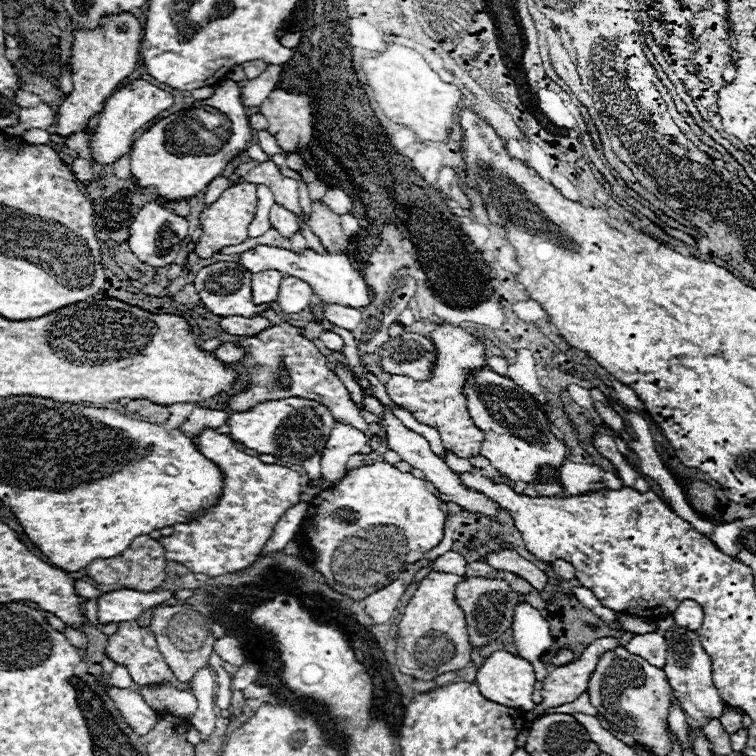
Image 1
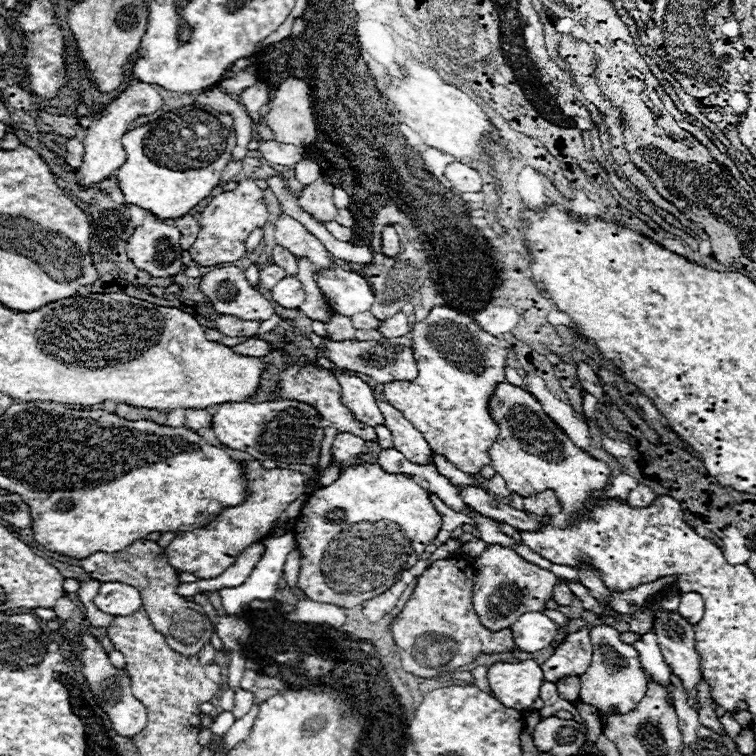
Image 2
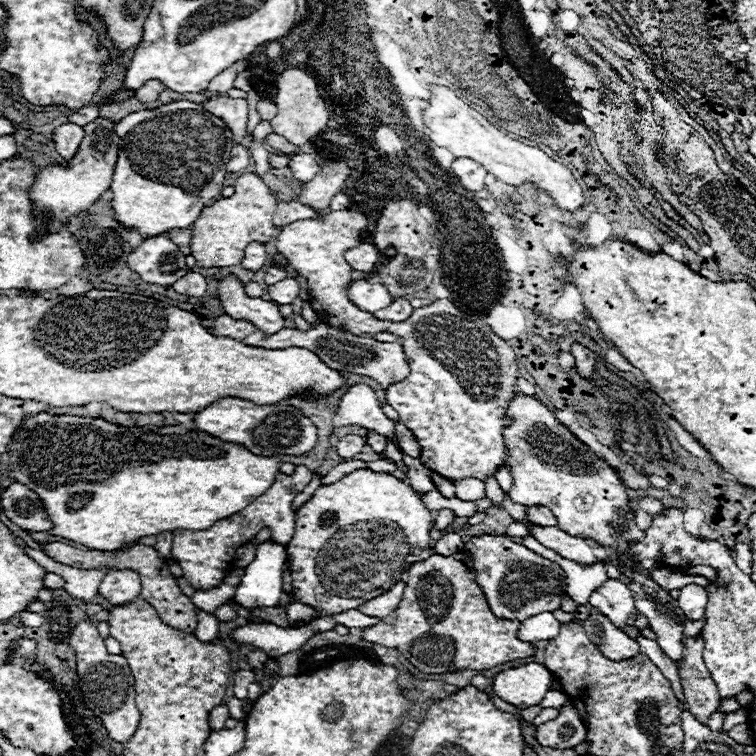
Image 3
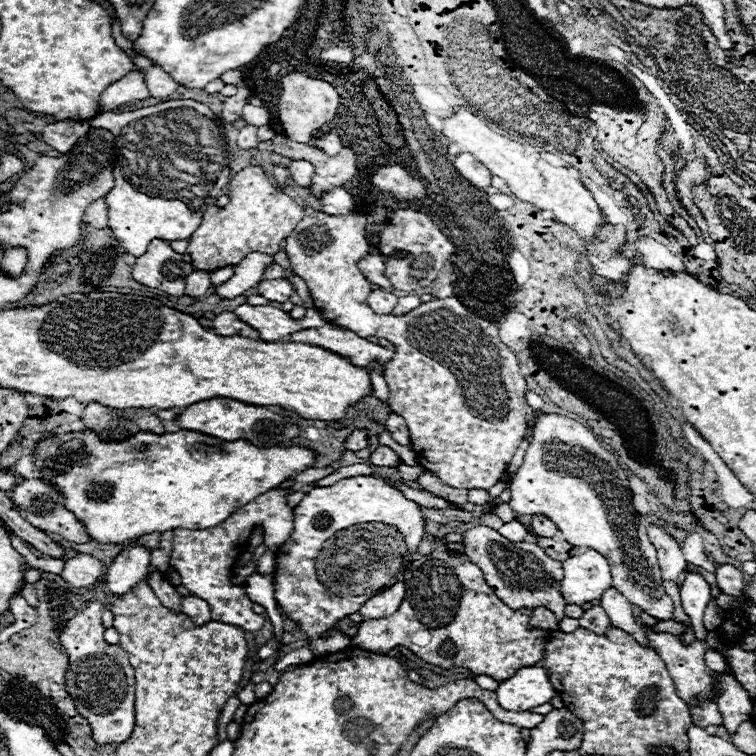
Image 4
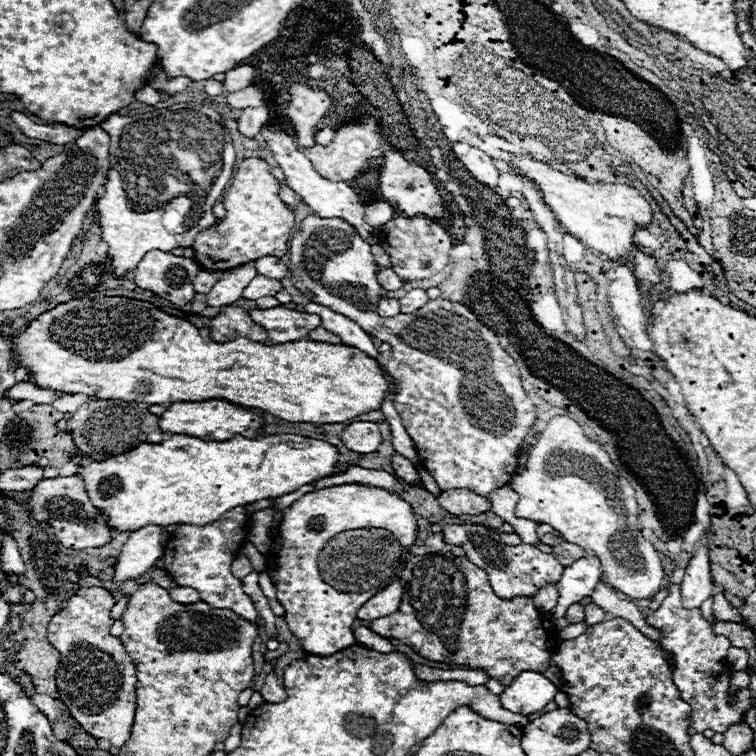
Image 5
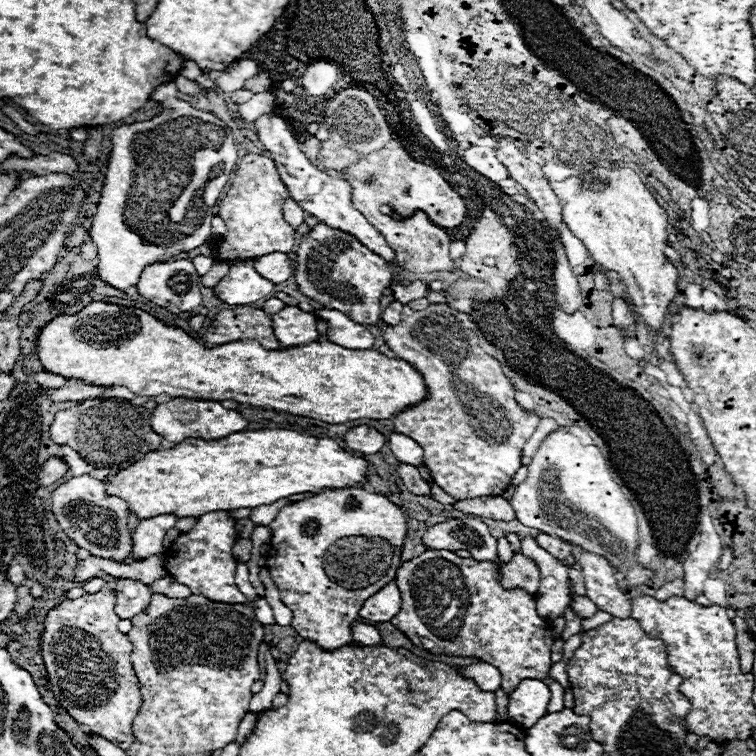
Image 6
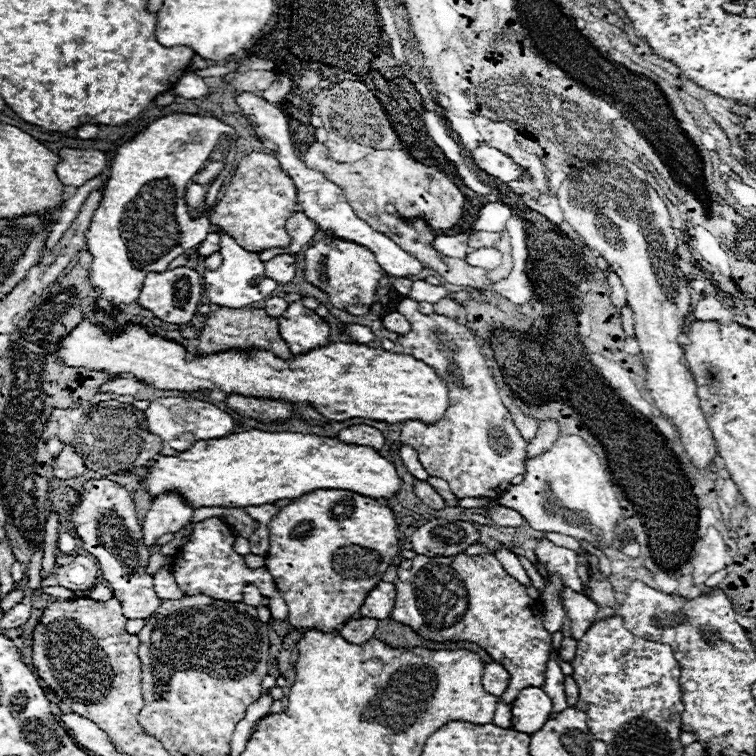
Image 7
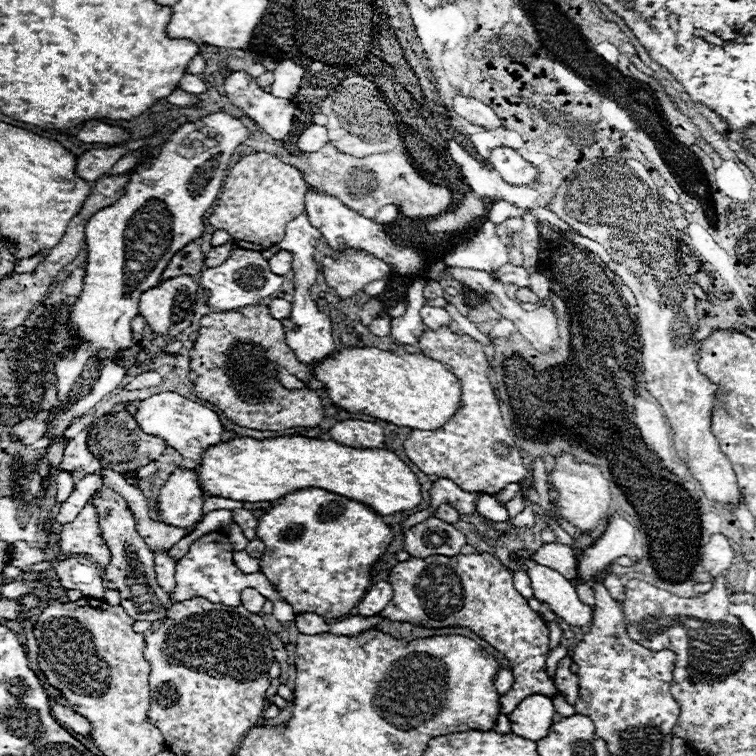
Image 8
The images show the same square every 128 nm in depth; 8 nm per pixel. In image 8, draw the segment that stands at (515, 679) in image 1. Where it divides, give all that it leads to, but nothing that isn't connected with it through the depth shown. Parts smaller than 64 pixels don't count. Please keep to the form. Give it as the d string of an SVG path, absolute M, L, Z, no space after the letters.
M532 694L524 698L508 718L510 718L510 728L514 734L536 742L550 732L554 714L556 710L550 698Z

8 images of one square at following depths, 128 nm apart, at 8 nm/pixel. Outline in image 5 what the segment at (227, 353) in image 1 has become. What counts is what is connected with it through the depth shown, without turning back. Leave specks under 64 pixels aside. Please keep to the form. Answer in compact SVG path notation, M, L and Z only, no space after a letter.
M318 326L314 332L310 332L310 336L308 336L310 340L316 340L316 342L328 342L328 344L340 344L340 338L338 336L334 336L334 334L330 334L328 330L324 330L322 326Z

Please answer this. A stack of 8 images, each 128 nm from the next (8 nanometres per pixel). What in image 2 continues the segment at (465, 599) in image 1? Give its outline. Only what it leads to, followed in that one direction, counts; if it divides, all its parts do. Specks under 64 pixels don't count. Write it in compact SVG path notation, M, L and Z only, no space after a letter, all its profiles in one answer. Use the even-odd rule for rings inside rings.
M488 544L474 562L474 568L474 610L480 616L480 622L490 630L512 626L524 612L542 612L558 584L558 576L550 570L526 562L516 550L500 544ZM478 666L476 670L472 670L472 674L474 674L474 680L476 680L476 686L480 690L484 690L484 692L490 692L490 684L488 684L488 678L486 678L488 668L486 666Z

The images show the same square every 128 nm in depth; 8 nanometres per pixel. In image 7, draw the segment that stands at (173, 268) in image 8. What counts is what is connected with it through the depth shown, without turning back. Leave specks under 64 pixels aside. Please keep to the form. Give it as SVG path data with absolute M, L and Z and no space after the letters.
M194 248L194 250L184 252L184 254L182 254L182 256L178 256L176 260L172 260L170 268L180 268L180 266L196 268L196 266L198 266L198 262L200 262L200 256L198 256L198 252L196 252L196 248Z

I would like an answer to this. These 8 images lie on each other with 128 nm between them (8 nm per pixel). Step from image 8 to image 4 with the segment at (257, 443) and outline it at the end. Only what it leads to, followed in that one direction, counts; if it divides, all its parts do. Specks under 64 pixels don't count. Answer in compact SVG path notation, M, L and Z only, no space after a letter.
M178 430L174 434L140 432L124 442L102 442L98 434L72 432L42 440L34 454L44 460L42 480L56 484L66 494L66 508L86 524L86 532L100 544L122 544L144 534L176 528L204 530L224 522L234 510L246 506L256 496L280 486L288 478L314 466L316 454L304 446L258 448L248 440L224 442L200 432Z

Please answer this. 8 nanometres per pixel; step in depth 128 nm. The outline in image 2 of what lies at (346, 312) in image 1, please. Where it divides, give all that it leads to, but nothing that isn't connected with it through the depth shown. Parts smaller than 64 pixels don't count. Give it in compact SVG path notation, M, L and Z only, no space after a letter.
M360 312L356 316L352 316L352 326L354 328L362 328L362 330L376 330L382 326L384 320L374 318L370 312Z

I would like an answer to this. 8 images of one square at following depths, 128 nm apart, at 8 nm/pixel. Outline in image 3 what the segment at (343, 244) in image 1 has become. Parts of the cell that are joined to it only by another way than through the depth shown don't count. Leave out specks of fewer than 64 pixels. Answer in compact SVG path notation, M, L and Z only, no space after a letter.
M342 160L324 162L320 174L312 182L304 184L304 188L298 196L298 202L306 204L314 210L328 208L332 196L342 190L348 176L350 176L350 168L346 162L342 162Z

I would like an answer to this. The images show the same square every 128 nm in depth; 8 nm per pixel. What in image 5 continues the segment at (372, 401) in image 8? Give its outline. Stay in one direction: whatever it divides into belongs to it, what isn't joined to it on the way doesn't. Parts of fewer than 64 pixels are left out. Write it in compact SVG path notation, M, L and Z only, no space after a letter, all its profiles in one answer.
M98 296L98 302L90 298L72 300L40 314L30 322L24 334L14 336L14 350L20 356L20 366L30 368L36 374L34 382L42 388L66 394L88 394L104 400L170 404L168 410L158 416L162 432L216 442L230 440L236 434L244 438L258 436L262 418L248 408L270 412L288 422L340 424L358 414L380 410L384 398L394 394L394 380L388 372L380 368L376 358L370 358L356 348L314 340L260 344L248 338L238 338L230 342L214 342L208 336L200 336L198 328L188 320L160 312L150 302L118 296Z

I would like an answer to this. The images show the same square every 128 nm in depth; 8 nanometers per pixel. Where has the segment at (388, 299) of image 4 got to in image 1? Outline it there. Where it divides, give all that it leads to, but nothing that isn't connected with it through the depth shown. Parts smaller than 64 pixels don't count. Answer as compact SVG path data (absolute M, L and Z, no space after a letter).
M256 246L252 250L242 252L240 264L252 274L264 272L264 270L280 270L284 274L308 280L308 284L312 284L316 298L324 304L344 304L348 308L362 308L370 304L370 288L366 280L358 270L354 270L352 264L346 264L344 254L316 254L312 250L306 250L300 256L292 250L282 250L274 246Z

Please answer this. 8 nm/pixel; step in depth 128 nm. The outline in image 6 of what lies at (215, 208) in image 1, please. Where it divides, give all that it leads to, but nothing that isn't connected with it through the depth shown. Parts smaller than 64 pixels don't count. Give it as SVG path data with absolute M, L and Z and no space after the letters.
M248 154L244 156L236 170L234 180L226 196L220 200L216 214L226 222L226 236L224 240L216 242L218 254L222 260L246 260L258 258L272 252L288 254L296 244L294 228L284 220L282 204L290 196L286 184L280 180L276 164L272 158L262 154Z

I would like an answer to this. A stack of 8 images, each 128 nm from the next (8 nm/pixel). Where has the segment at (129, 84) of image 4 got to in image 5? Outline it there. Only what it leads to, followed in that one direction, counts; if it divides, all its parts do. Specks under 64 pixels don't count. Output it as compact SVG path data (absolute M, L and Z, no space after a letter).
M146 85L136 92L136 100L154 106L160 101L160 95L157 91L151 89L149 85Z

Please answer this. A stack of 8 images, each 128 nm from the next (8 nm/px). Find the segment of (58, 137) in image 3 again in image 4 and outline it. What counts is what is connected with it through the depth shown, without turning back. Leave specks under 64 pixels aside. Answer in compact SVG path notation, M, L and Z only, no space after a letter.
M64 120L64 122L56 122L56 124L46 124L42 130L42 138L46 144L50 144L52 148L56 148L58 152L68 152L74 142L78 142L82 136L86 136L90 130L88 122L72 122L72 120Z

